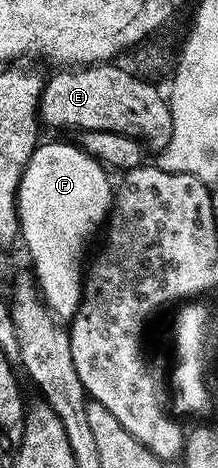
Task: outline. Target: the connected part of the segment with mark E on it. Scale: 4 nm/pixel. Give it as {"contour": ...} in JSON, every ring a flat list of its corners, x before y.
{"contour":[[97,64,95,66,77,66,75,68,60,68,55,71,53,78,49,77,44,83,44,91,40,97,40,121,45,127,57,126,60,130,72,130,79,132,82,130,101,130,102,132,118,132,122,136,130,136,137,138,140,143,146,144,147,149,152,152,159,152,168,147,172,139,172,117,170,116,170,108,168,107,167,97,156,86,151,86,151,81,145,80,143,77,131,74,128,70,123,70,117,64]]}

